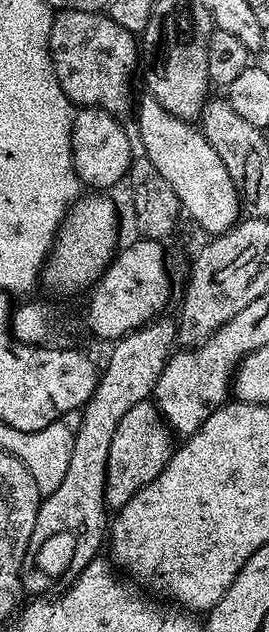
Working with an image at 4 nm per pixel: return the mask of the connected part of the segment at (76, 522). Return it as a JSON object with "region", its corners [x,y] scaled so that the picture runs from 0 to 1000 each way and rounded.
{"region":[[[580,502],[550,514],[468,527],[409,547],[413,566],[372,592],[372,606],[349,625],[301,650],[309,660],[294,676],[286,672],[275,680],[271,712],[242,756],[212,777],[149,794],[138,828],[82,886],[89,937],[164,940],[152,937],[197,930],[234,910],[283,913],[327,891],[357,886],[405,834],[405,809],[387,790],[405,706],[450,658],[498,639],[565,627],[584,600],[654,551],[658,514],[628,502]]]}

